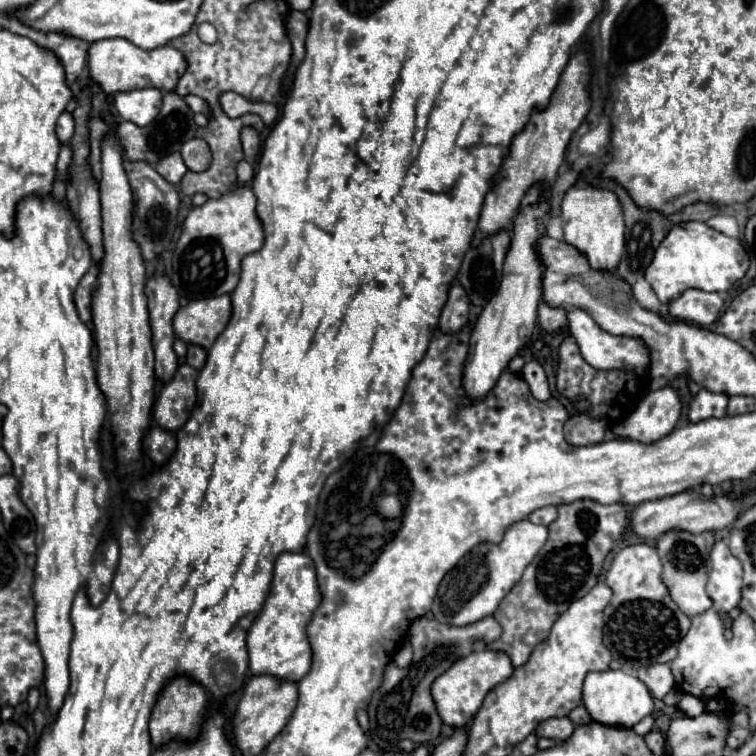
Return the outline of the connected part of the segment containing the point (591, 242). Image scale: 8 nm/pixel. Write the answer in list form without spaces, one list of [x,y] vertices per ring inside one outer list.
[[[579,181],[575,187],[571,187],[561,203],[561,219],[565,227],[565,243],[573,245],[593,269],[601,271],[615,271],[619,265],[619,259],[623,255],[625,245],[625,223],[623,223],[623,211],[619,207],[619,201],[615,193],[611,191],[599,191],[591,185],[585,185]]]

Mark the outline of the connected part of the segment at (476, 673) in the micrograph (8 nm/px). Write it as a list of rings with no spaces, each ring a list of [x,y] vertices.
[[[483,649],[483,651],[473,651],[467,657],[457,659],[457,663],[453,663],[453,667],[449,667],[449,671],[439,675],[433,681],[433,687],[431,687],[431,695],[433,695],[433,701],[435,701],[437,713],[441,715],[441,721],[449,727],[469,725],[469,721],[473,719],[473,715],[481,707],[485,695],[495,685],[509,679],[511,673],[513,673],[513,665],[509,663],[509,657],[501,651]]]

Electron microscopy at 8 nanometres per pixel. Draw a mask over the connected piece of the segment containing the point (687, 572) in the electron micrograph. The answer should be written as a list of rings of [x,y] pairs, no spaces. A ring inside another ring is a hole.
[[[669,531],[657,539],[657,551],[663,561],[661,579],[671,593],[671,599],[689,617],[695,617],[711,607],[711,599],[705,591],[705,583],[709,577],[709,553],[711,553],[713,541],[715,537],[709,531],[699,533],[699,535],[685,533],[685,531]]]

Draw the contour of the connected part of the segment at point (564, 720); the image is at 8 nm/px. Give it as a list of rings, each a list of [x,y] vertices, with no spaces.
[[[553,717],[537,725],[535,735],[537,737],[547,737],[553,741],[565,741],[571,737],[575,725],[569,721],[569,717]]]

